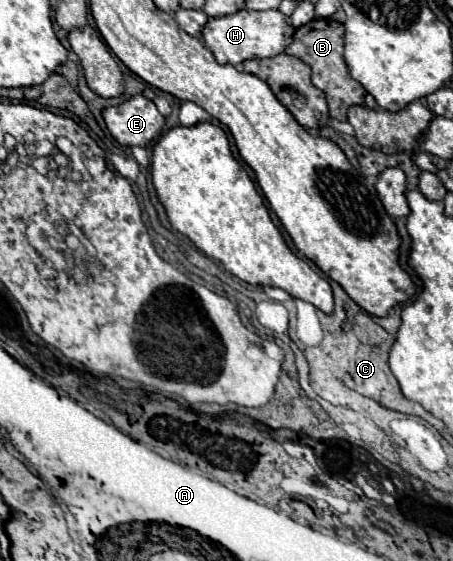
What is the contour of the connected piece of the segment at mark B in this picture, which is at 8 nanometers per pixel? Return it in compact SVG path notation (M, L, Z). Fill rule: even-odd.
M329 17L313 19L307 25L295 29L293 43L285 51L289 55L301 57L311 67L313 85L319 87L327 95L331 117L339 119L339 121L347 119L349 105L363 105L363 93L365 93L363 85L359 81L355 81L347 71L347 63L343 57L343 37L345 37L345 29L341 23L337 23Z

